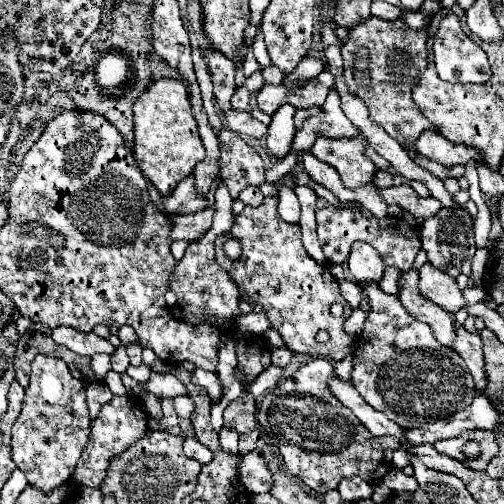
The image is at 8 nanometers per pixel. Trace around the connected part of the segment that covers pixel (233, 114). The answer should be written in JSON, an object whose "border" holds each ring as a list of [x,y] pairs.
{"border":[[[229,111],[225,113],[225,127],[229,127],[231,131],[239,133],[239,135],[247,135],[253,139],[265,139],[267,137],[267,127],[253,119],[251,113],[247,111]]]}

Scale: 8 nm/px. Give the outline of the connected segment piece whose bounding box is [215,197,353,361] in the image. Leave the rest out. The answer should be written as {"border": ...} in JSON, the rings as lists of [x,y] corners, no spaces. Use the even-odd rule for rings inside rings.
{"border":[[[267,197],[259,207],[245,207],[243,213],[237,215],[233,229],[217,237],[215,249],[217,263],[221,265],[221,269],[233,275],[241,297],[253,307],[253,311],[267,315],[271,327],[283,337],[285,345],[291,351],[325,357],[331,361],[341,361],[353,353],[353,339],[343,331],[343,323],[353,309],[341,297],[339,283],[331,275],[331,271],[315,263],[303,249],[299,225],[285,223],[279,217],[275,197]],[[227,237],[239,239],[239,261],[231,261],[225,255],[223,245]],[[319,329],[325,329],[331,335],[325,345],[319,345],[315,341]]]}

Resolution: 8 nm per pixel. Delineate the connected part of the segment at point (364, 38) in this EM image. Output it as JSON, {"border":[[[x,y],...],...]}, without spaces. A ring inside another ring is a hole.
{"border":[[[369,17],[367,21],[363,21],[361,25],[357,25],[355,29],[349,31],[349,41],[343,45],[343,61],[345,61],[345,81],[351,93],[359,95],[367,109],[369,115],[375,123],[379,123],[385,131],[389,131],[389,135],[393,139],[397,139],[401,145],[413,145],[415,139],[427,131],[427,129],[435,129],[421,111],[417,111],[417,105],[411,99],[411,87],[413,81],[419,77],[419,73],[427,67],[427,33],[425,31],[417,31],[407,27],[407,23],[403,19],[395,19],[395,21],[385,21],[379,17]],[[357,47],[365,47],[369,51],[369,87],[361,87],[357,85],[357,81],[353,79],[355,75],[355,63],[353,59],[357,57]]]}

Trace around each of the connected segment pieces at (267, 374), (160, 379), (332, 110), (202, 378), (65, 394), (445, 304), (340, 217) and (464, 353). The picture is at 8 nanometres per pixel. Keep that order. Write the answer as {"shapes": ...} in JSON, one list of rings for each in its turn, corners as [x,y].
{"shapes":[[[[269,365],[269,367],[253,381],[253,385],[247,387],[247,391],[251,391],[253,397],[259,397],[259,395],[263,395],[265,391],[273,389],[273,387],[277,385],[277,381],[281,379],[281,375],[283,375],[283,369],[281,369],[281,367]]],[[[151,373],[151,379],[141,389],[143,389],[143,393],[155,393],[159,399],[187,395],[185,385],[175,375],[171,375],[171,373],[167,373],[167,375]]],[[[335,89],[329,92],[322,111],[309,117],[303,123],[303,129],[297,131],[293,139],[293,149],[295,151],[309,151],[317,139],[317,135],[327,135],[329,139],[341,139],[341,137],[357,137],[359,131],[349,123],[345,113],[341,111],[341,99]]],[[[199,367],[193,371],[193,375],[197,377],[197,383],[209,391],[211,401],[213,403],[219,403],[221,397],[223,397],[223,389],[221,389],[221,383],[219,383],[217,375],[215,373],[209,373],[209,371],[203,371]]],[[[37,355],[31,369],[29,387],[25,389],[23,409],[11,429],[11,459],[25,473],[27,481],[51,493],[63,485],[89,441],[89,409],[85,401],[85,385],[75,379],[65,361],[49,355]]],[[[425,263],[419,269],[419,291],[421,295],[429,297],[433,303],[443,307],[445,311],[455,313],[457,309],[465,307],[465,301],[457,287],[455,277],[445,275],[443,271],[437,271],[431,263]]],[[[317,199],[317,229],[319,229],[319,243],[321,243],[321,249],[327,257],[327,261],[337,263],[337,265],[341,265],[347,259],[351,245],[355,241],[363,241],[363,243],[369,243],[371,247],[375,247],[379,251],[383,263],[393,265],[399,271],[411,269],[411,265],[421,249],[417,229],[413,225],[409,225],[403,217],[385,217],[385,219],[369,217],[367,219],[355,209],[333,207],[323,199]]],[[[455,319],[453,325],[457,327],[453,349],[463,357],[463,361],[469,367],[469,373],[475,379],[475,387],[481,391],[487,385],[487,379],[485,379],[485,371],[483,371],[485,363],[483,363],[483,349],[481,349],[479,333],[477,331],[467,331],[457,319]]]]}

